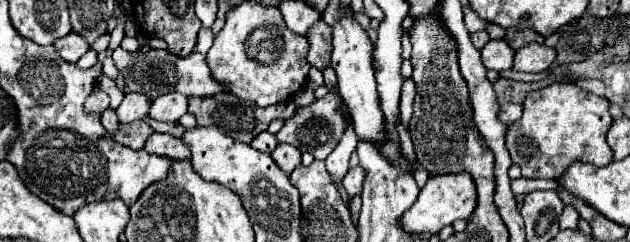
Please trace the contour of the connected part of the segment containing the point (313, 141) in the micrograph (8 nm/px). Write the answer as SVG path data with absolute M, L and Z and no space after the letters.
M328 93L326 97L316 99L312 105L300 107L298 113L294 117L290 117L284 123L284 127L276 133L278 141L290 143L290 145L298 147L300 151L308 151L316 159L326 159L334 151L334 145L338 145L338 141L346 129L346 121L350 121L350 117L346 113L342 113L342 109L338 109L338 105L342 105L342 97L338 97L336 93Z

